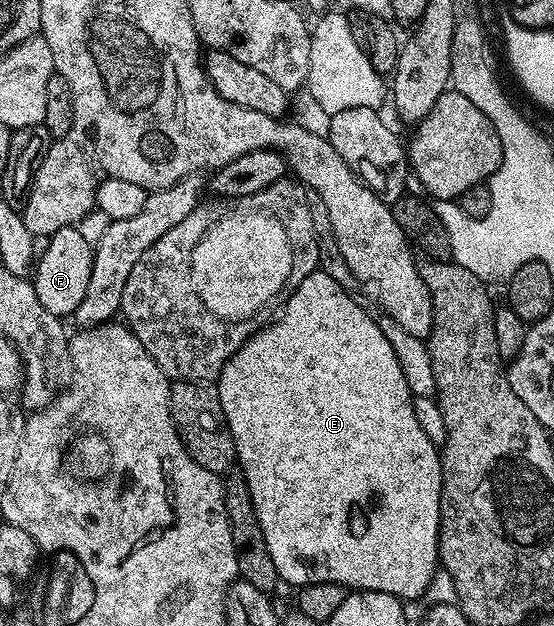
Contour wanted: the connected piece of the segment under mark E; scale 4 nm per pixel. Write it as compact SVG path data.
M319 269L312 271L310 277L294 289L279 312L280 323L269 322L229 357L220 378L215 380L214 390L234 437L236 461L246 477L254 513L262 525L262 537L266 537L266 549L270 549L270 558L281 580L285 584L293 583L296 589L315 583L337 583L352 591L390 593L401 601L419 600L437 573L440 562L440 502L444 484L441 448L436 447L419 428L412 404L414 396L406 385L406 377L402 377L402 365L398 365L398 357L394 357L394 349L390 349L386 333L382 333L375 318L371 314L368 316L352 299L355 298L342 289L334 277Z

